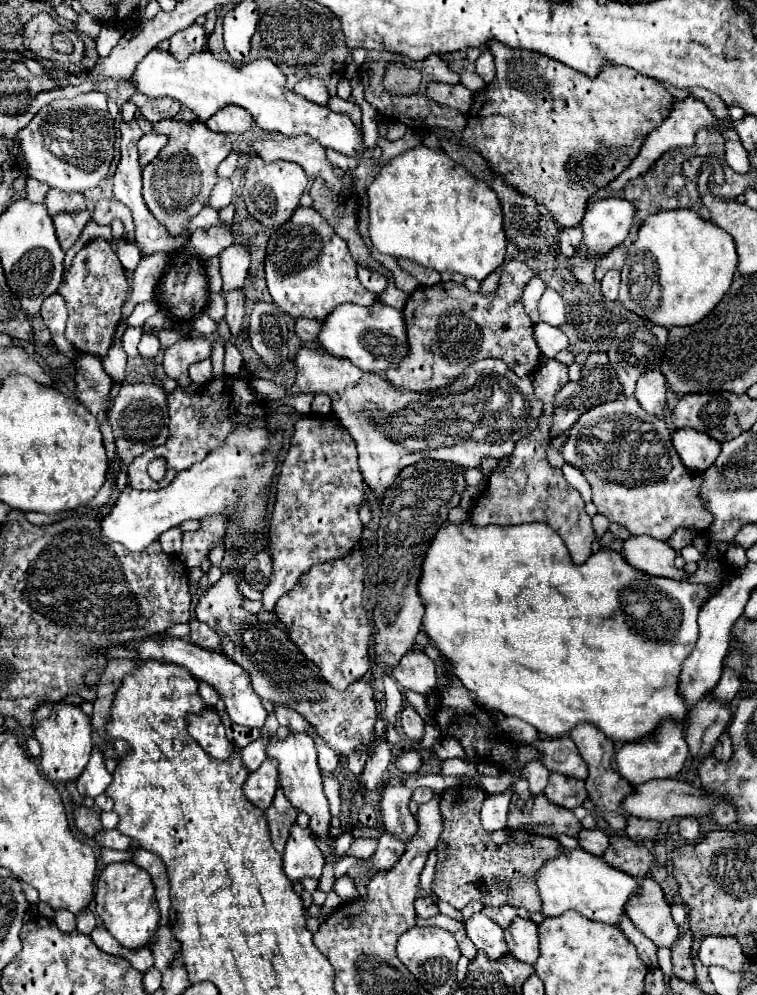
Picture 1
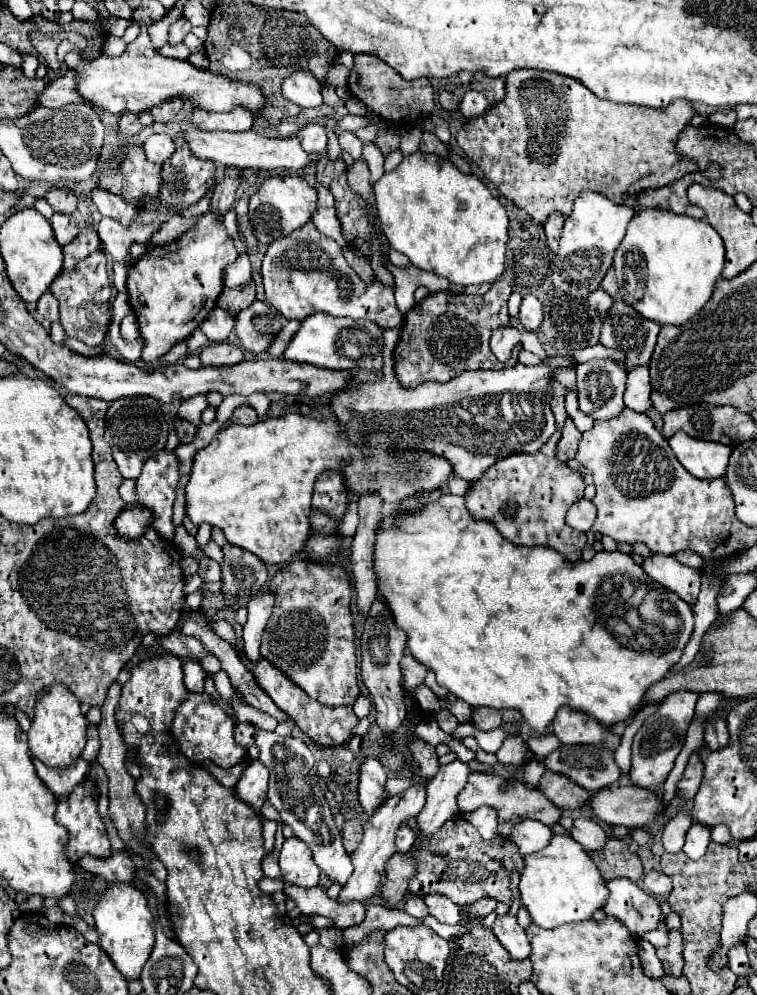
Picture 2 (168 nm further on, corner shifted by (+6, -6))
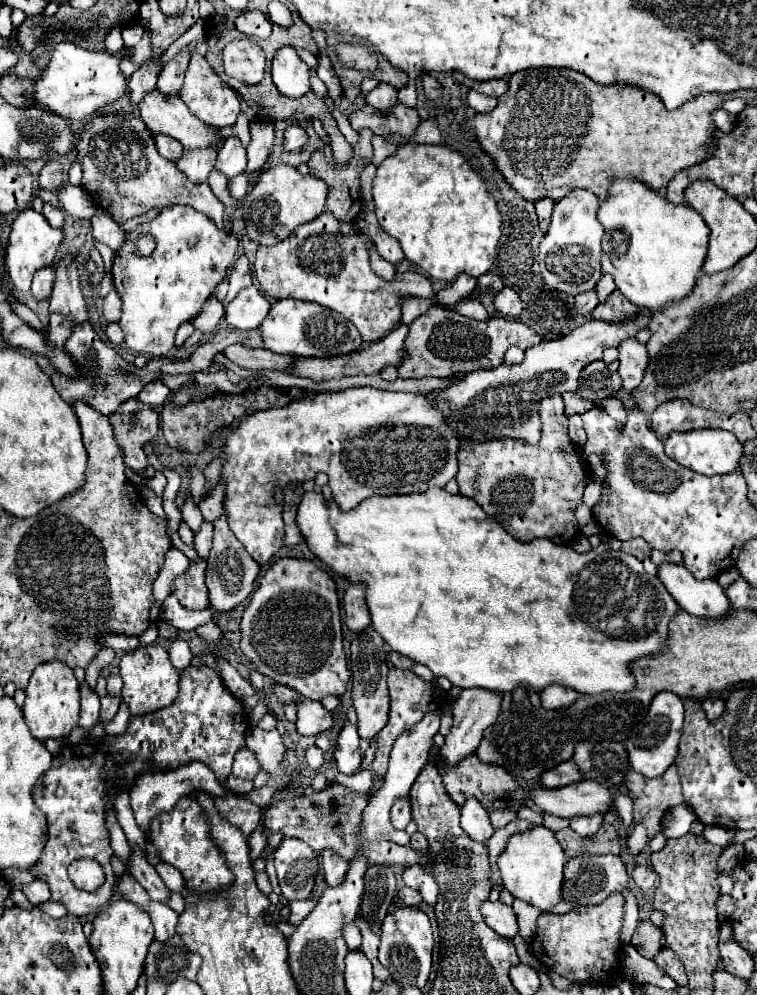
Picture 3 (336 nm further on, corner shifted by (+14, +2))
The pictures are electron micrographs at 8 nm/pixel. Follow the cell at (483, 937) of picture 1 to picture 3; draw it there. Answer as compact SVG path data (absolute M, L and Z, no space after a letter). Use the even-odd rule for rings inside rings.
M412 864L412 866L406 866L404 872L402 872L402 880L406 886L418 890L424 898L424 902L428 904L434 904L438 900L438 886L434 882L434 876L430 874L428 868L424 866L418 866L418 864Z

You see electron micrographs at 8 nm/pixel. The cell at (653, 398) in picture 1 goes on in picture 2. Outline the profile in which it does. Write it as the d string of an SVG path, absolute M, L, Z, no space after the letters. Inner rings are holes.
M638 366L638 370L630 370L628 382L626 382L626 392L624 392L624 402L630 410L634 412L648 412L652 408L650 400L650 376L646 366Z

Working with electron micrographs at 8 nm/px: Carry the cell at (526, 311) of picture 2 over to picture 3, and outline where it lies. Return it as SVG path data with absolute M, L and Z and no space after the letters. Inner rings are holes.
M502 288L496 296L494 296L494 308L498 314L508 316L508 318L518 318L520 310L522 310L522 300L520 296L512 290L512 288Z

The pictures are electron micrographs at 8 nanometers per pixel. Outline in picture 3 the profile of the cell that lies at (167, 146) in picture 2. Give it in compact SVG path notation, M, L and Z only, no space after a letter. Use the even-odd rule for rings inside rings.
M158 134L158 136L154 136L154 140L158 146L158 152L170 162L176 162L184 152L184 146L176 138L170 138L166 134Z

